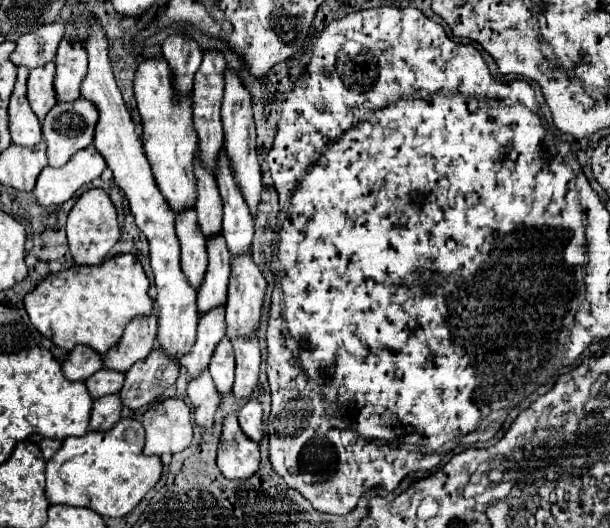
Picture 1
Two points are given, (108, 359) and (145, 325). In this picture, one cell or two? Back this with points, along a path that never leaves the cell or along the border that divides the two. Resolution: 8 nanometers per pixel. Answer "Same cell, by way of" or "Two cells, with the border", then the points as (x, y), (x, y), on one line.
Same cell, by way of (113, 359)

